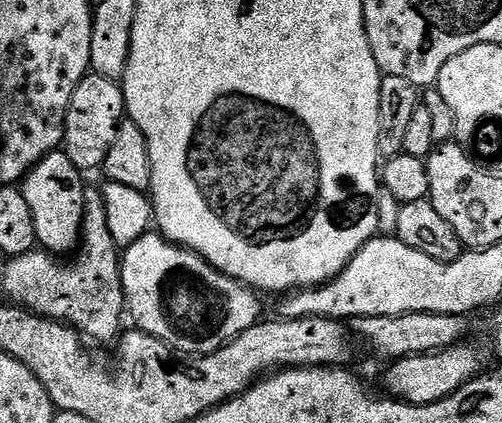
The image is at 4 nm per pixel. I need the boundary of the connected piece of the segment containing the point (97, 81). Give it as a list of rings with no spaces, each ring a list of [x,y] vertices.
[[[86,75],[83,81],[79,81],[79,89],[75,89],[75,97],[71,97],[71,105],[67,109],[63,144],[65,155],[71,157],[83,173],[90,173],[96,167],[97,170],[104,168],[107,153],[111,153],[111,145],[115,145],[119,125],[126,115],[122,84],[102,75]]]

